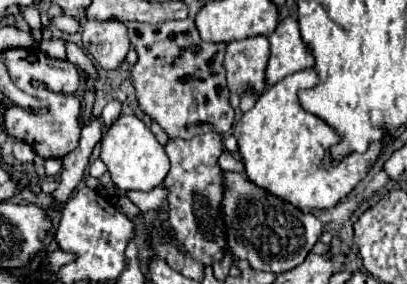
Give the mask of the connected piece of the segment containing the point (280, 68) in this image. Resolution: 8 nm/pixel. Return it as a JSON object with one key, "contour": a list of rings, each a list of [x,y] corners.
{"contour":[[[284,18],[278,22],[276,30],[268,36],[270,40],[270,62],[266,68],[268,86],[280,82],[288,74],[300,72],[314,66],[314,56],[306,48],[298,22],[294,18]]]}

